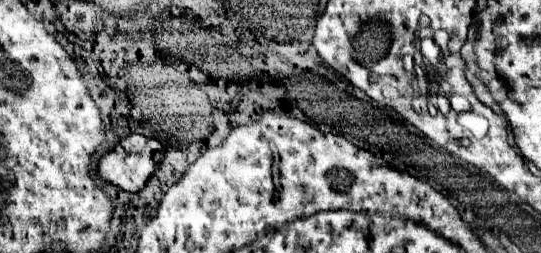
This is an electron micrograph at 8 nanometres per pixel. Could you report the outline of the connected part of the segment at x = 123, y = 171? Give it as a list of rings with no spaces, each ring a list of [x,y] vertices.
[[[130,134],[100,160],[100,178],[126,192],[138,192],[158,170],[162,158],[164,146],[158,140]]]

